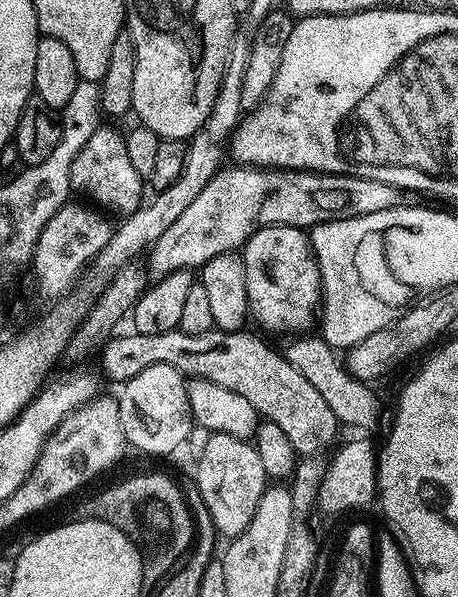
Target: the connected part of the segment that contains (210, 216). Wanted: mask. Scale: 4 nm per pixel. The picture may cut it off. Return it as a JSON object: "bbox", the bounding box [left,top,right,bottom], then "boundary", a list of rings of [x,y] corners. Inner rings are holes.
{"bbox":[147,167,407,282],"boundary":[[[222,167],[217,170],[216,175],[211,179],[211,183],[207,183],[207,187],[203,187],[203,192],[194,199],[190,205],[185,208],[183,215],[179,215],[179,219],[175,219],[175,223],[171,223],[171,227],[167,227],[167,231],[163,231],[163,235],[159,235],[159,239],[155,239],[155,243],[147,250],[147,258],[149,257],[149,273],[147,269],[147,277],[150,282],[163,279],[167,275],[171,275],[175,271],[200,270],[202,265],[207,263],[207,259],[215,259],[215,255],[223,255],[224,253],[238,252],[251,239],[253,233],[266,229],[269,225],[286,225],[287,227],[295,227],[296,229],[312,230],[315,225],[322,225],[328,221],[338,221],[339,219],[355,219],[363,215],[375,215],[375,211],[387,211],[395,209],[399,205],[406,204],[407,197],[401,189],[379,179],[367,179],[366,177],[356,177],[355,175],[347,175],[346,173],[310,173],[304,169],[262,169],[260,167],[233,167],[237,169],[228,169]]]}

